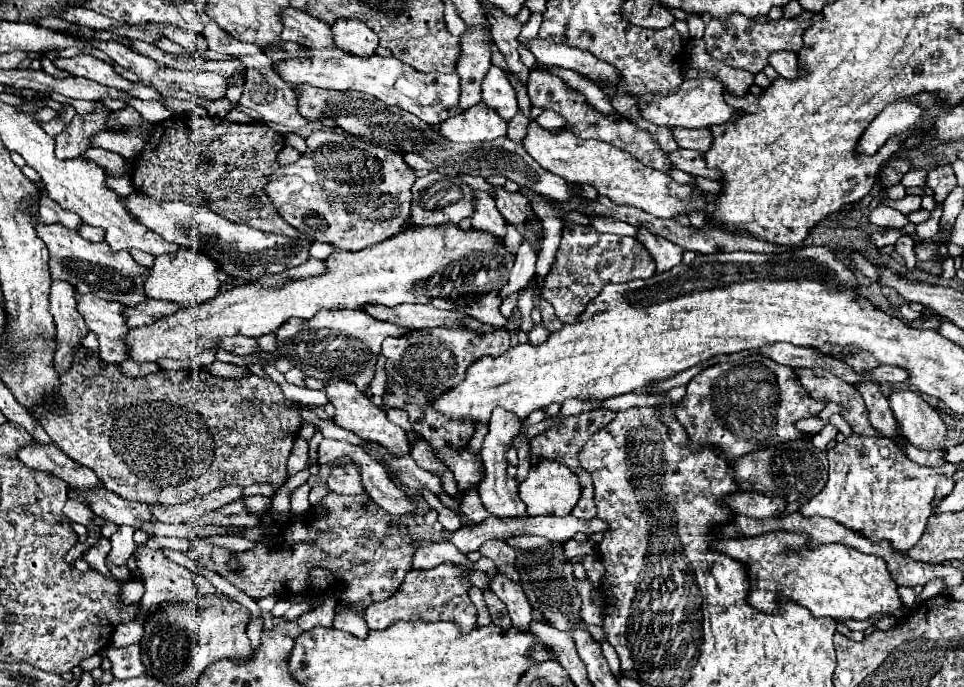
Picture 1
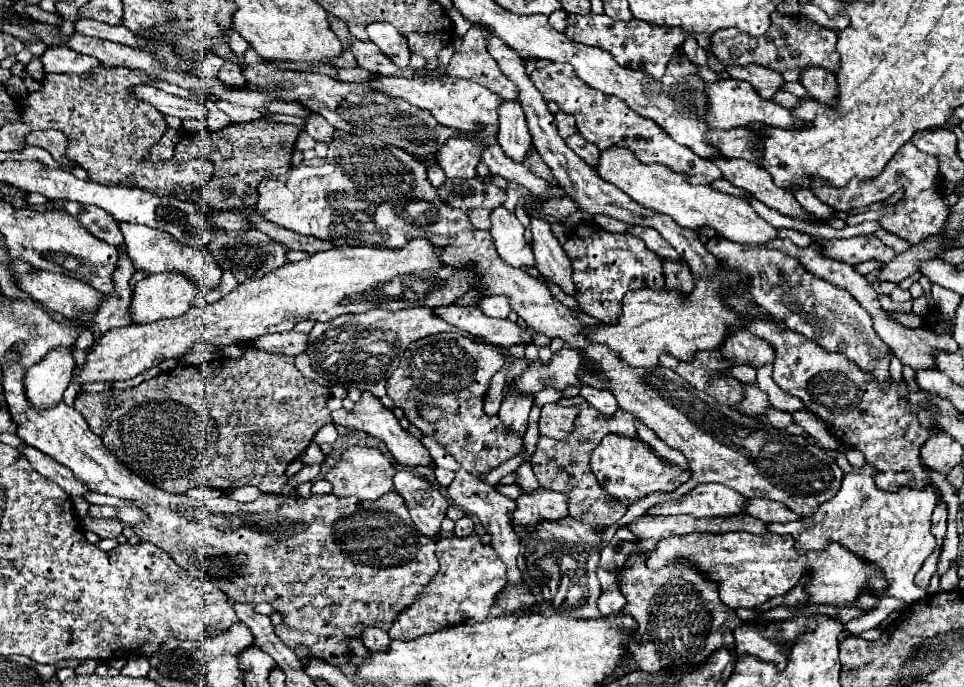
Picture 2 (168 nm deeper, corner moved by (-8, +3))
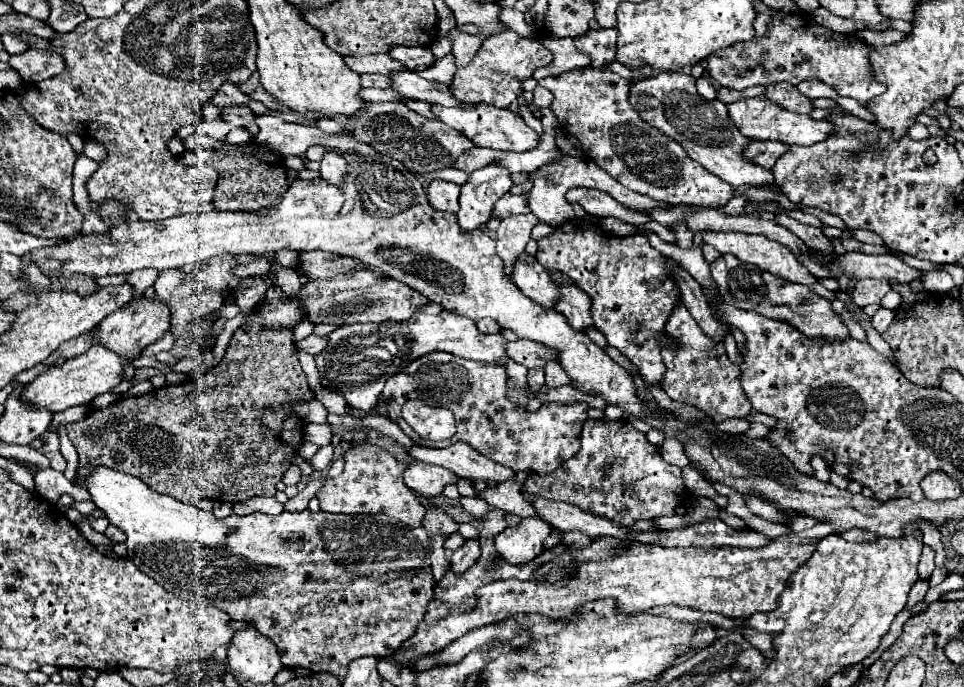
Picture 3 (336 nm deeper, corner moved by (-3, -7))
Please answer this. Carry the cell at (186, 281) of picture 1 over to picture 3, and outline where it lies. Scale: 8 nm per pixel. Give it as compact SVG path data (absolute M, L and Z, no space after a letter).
M133 299L125 305L125 309L119 309L111 315L107 315L107 319L103 319L97 327L95 327L95 335L93 335L93 343L103 345L105 349L121 355L123 359L133 361L135 357L141 355L141 351L159 341L165 331L169 329L169 309L165 307L165 303L159 303L157 299Z

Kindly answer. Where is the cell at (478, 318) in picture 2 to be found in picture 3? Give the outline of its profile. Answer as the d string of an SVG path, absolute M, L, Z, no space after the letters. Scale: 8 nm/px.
M527 339L507 343L507 353L511 359L525 365L527 369L545 367L547 361L557 361L557 351L549 351L549 347L537 341L527 341Z

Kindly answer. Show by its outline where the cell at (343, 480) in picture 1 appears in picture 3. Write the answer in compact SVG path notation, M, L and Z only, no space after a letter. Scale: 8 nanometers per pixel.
M363 443L351 447L345 453L343 473L335 479L327 479L323 489L317 493L317 499L321 501L321 511L347 513L347 515L385 513L409 527L419 527L421 519L425 517L425 507L411 493L411 489L405 487L403 471L405 471L405 463L395 459L389 451L381 449L379 445Z

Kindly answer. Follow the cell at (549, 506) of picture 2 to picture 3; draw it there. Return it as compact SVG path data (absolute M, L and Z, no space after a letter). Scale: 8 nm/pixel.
M527 517L521 521L521 525L513 529L507 527L495 537L495 557L511 565L529 563L543 553L543 541L551 533L551 525L541 517Z

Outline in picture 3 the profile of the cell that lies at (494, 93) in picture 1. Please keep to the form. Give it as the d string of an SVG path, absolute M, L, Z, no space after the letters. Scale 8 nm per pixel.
M487 165L483 169L477 169L469 175L467 183L461 185L461 197L459 197L459 203L461 203L461 209L457 213L457 219L459 219L459 225L461 225L461 231L475 231L479 229L481 225L485 225L489 219L491 219L491 211L493 211L493 203L505 195L509 189L513 187L513 181L511 181L511 175L505 167L501 165Z

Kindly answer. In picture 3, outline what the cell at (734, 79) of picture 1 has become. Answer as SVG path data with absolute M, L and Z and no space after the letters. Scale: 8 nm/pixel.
M777 83L767 87L767 99L775 101L783 109L795 111L795 113L811 113L813 111L813 101L797 91L795 85L791 83Z

